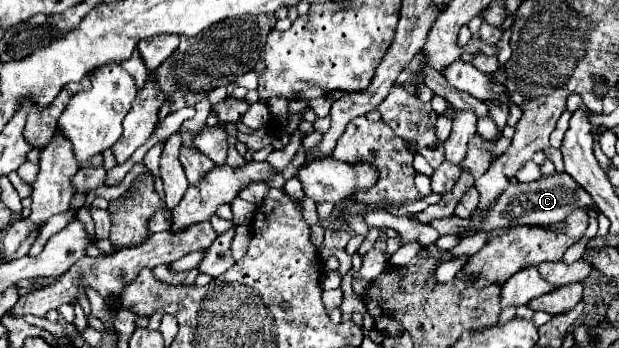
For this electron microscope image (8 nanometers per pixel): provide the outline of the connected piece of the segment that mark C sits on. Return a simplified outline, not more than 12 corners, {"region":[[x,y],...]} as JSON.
{"region":[[566,172],[510,184],[484,230],[548,226],[594,206]]}

